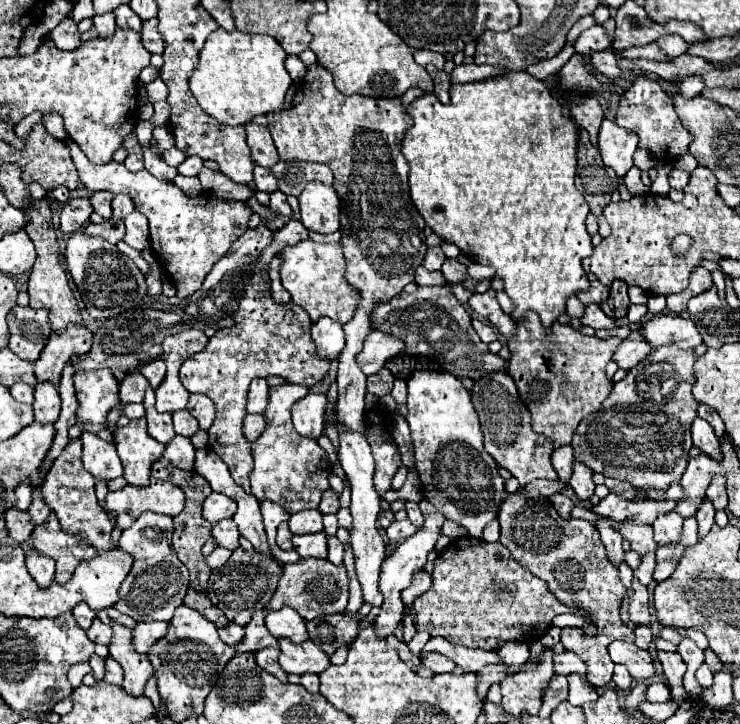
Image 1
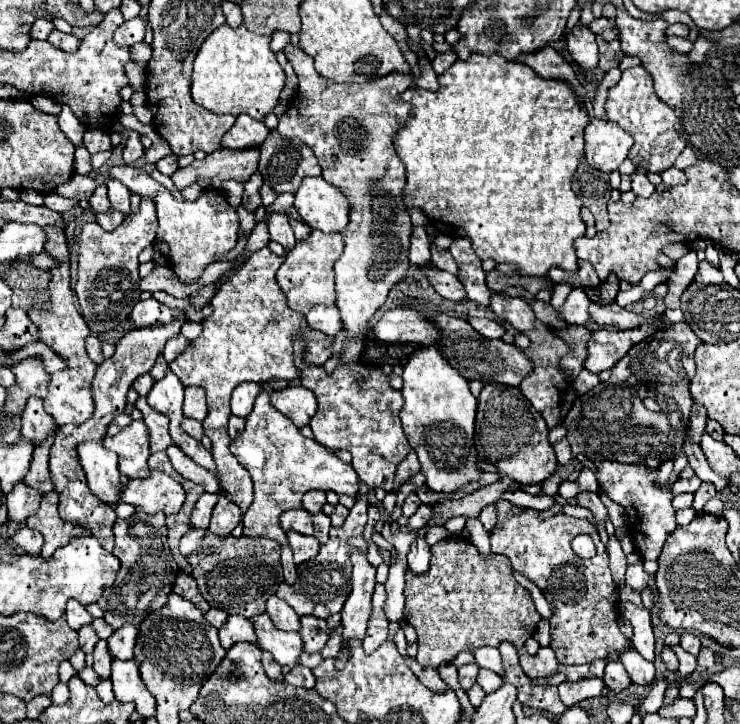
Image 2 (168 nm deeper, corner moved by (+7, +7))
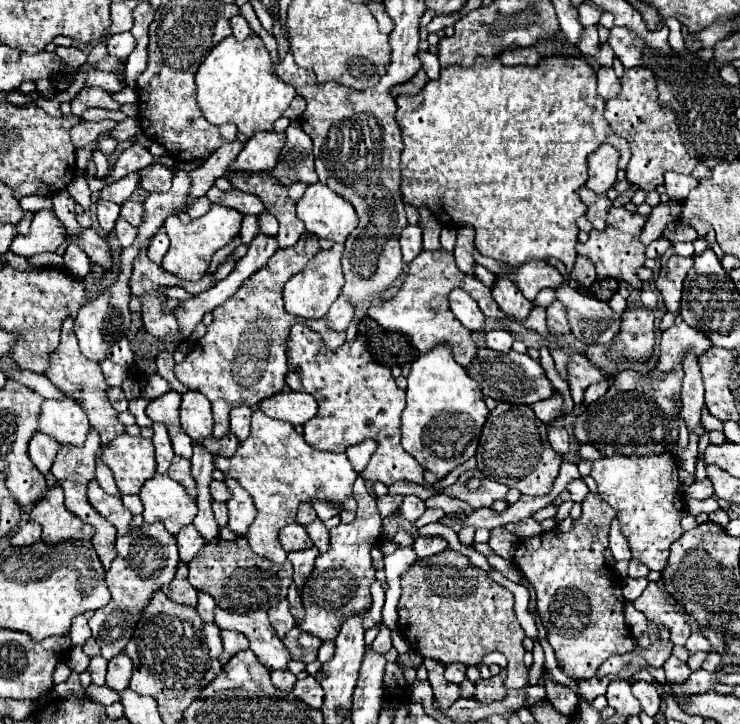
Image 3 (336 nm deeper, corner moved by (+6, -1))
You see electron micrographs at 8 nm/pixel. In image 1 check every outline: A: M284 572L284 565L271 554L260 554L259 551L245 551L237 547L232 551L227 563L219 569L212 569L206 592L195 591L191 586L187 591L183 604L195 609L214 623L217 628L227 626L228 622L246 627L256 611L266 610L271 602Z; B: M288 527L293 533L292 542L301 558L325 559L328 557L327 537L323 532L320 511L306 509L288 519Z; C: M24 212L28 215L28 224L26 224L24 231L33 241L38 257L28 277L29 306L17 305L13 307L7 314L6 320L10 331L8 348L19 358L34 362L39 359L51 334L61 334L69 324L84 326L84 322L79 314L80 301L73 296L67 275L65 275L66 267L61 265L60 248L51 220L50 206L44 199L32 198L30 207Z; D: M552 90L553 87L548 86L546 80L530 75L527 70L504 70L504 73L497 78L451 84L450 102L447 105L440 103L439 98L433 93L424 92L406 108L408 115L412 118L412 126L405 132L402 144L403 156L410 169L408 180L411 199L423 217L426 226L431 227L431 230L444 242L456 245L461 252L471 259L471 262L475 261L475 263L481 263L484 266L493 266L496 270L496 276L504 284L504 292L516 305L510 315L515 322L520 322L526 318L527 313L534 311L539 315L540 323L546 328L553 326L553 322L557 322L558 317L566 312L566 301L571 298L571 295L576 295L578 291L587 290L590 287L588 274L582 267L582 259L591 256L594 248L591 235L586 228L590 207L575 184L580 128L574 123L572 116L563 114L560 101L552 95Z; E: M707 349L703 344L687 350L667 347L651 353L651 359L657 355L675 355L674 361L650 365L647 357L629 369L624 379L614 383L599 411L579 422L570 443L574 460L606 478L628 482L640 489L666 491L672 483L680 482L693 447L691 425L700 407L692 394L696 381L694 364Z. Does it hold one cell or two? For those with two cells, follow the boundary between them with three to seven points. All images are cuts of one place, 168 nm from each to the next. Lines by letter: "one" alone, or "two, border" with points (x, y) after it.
A: two, border (206, 592), (210, 601), (222, 612), (228, 621)
B: two, border (322, 532), (297, 533), (293, 535)
C: two, border (29, 306), (32, 308), (43, 308), (47, 312), (52, 333)
D: one
E: one

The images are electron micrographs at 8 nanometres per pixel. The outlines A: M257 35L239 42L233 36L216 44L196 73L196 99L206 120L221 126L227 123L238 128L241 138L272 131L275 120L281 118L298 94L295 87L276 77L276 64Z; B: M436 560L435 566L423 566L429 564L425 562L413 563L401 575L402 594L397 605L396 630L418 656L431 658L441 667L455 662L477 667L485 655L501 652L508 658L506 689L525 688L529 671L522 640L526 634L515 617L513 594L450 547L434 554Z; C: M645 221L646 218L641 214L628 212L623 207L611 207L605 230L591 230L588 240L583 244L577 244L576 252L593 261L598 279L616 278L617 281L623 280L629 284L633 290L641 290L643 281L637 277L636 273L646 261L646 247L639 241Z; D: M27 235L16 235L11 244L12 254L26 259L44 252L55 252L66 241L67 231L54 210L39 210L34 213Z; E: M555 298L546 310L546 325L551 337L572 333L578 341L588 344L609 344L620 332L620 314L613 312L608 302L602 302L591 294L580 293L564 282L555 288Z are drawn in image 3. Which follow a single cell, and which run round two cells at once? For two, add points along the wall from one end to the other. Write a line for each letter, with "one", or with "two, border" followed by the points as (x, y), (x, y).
A: one
B: one
C: one
D: one
E: two, border (556, 300), (564, 308), (565, 319), (570, 332)

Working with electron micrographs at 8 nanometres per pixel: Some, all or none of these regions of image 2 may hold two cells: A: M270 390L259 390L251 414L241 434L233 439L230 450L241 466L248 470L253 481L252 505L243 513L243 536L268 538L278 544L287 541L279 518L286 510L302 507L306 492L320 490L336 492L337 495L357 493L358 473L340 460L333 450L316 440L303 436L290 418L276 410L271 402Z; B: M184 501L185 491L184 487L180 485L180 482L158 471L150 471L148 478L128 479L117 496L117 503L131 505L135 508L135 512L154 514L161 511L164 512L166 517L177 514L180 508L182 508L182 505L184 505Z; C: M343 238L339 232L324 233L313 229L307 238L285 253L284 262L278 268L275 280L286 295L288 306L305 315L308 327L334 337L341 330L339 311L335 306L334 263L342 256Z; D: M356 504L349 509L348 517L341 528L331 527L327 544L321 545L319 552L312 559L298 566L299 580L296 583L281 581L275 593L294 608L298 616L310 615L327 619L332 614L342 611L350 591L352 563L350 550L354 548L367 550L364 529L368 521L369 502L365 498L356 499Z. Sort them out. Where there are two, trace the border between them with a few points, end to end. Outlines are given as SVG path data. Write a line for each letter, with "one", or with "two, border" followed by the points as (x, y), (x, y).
A: one
B: one
C: two, border (334, 305), (316, 304), (304, 314)
D: one

